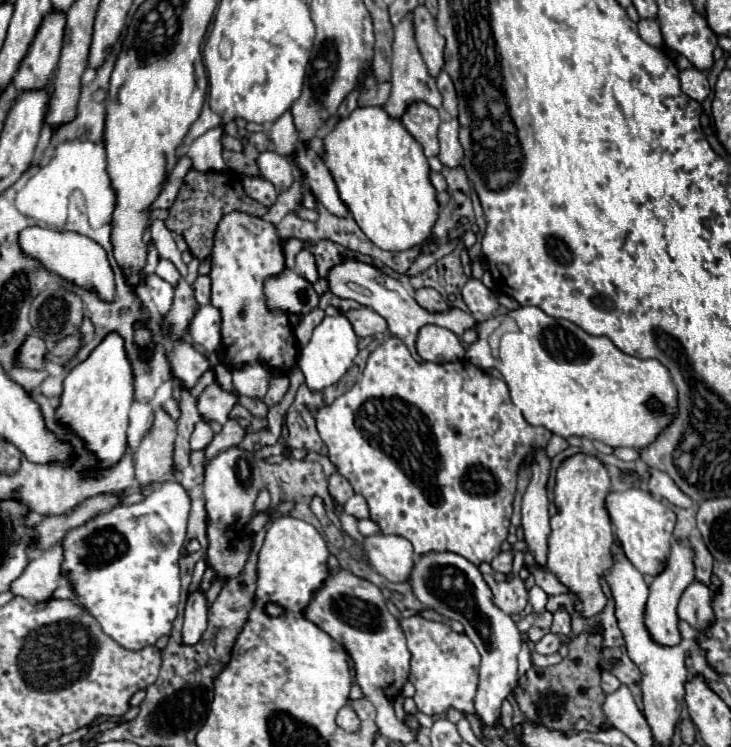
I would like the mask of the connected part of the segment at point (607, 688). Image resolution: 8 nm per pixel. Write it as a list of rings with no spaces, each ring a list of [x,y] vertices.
[[[602,670],[602,690],[606,692],[606,694],[612,694],[612,692],[616,692],[618,688],[620,688],[620,680],[612,674],[612,672],[608,672],[608,670]]]

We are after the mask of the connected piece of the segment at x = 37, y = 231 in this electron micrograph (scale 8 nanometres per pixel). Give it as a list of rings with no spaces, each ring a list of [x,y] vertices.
[[[30,226],[20,232],[18,242],[22,252],[28,258],[38,260],[50,274],[56,274],[70,284],[76,284],[88,292],[94,292],[104,302],[112,302],[116,298],[116,282],[114,282],[114,272],[108,262],[108,256],[104,248],[98,242],[90,240],[88,236],[70,232],[70,230],[60,232],[60,230]]]

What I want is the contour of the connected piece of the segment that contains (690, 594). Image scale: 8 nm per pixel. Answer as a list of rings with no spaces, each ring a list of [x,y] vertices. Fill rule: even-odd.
[[[694,580],[680,596],[678,604],[678,616],[684,618],[694,630],[706,628],[712,620],[712,608],[710,608],[710,590],[704,582]]]

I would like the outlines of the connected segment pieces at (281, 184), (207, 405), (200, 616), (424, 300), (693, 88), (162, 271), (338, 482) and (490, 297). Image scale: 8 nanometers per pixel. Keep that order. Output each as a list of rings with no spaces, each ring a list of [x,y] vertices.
[[[266,150],[256,160],[260,176],[276,186],[276,190],[286,190],[292,184],[292,162],[274,150]]]
[[[216,382],[212,386],[208,386],[202,396],[198,398],[198,410],[202,416],[216,420],[218,424],[226,424],[228,422],[228,412],[232,410],[232,406],[238,402],[238,394],[230,394],[224,392]]]
[[[194,592],[188,596],[186,612],[184,612],[184,628],[182,628],[182,644],[194,646],[200,642],[208,622],[208,606],[206,596],[202,592]]]
[[[422,288],[422,290],[416,290],[416,302],[426,308],[428,312],[446,312],[450,306],[448,302],[434,290],[434,288]]]
[[[688,68],[680,72],[680,82],[682,82],[682,92],[688,94],[690,98],[694,98],[696,102],[704,102],[704,98],[710,92],[706,74],[696,70],[696,68]]]
[[[160,258],[158,266],[156,266],[156,274],[158,274],[160,278],[168,280],[172,286],[176,286],[176,282],[180,280],[180,272],[176,270],[176,266],[174,266],[170,260],[164,260],[164,258]]]
[[[334,472],[330,478],[328,478],[328,492],[334,500],[334,504],[340,504],[344,506],[344,502],[354,496],[354,490],[352,486],[348,484],[348,480],[344,480],[344,476],[340,476],[338,472]]]
[[[470,278],[464,288],[462,288],[462,298],[468,306],[468,310],[478,316],[478,318],[488,318],[492,314],[496,314],[500,302],[498,302],[498,296],[488,290],[480,280],[476,278]]]

